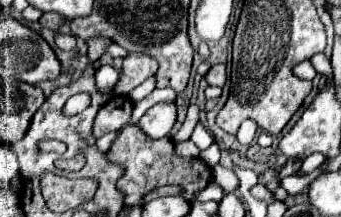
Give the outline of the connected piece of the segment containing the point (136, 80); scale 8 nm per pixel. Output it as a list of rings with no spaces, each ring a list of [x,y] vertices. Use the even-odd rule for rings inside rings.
[[[131,53],[124,61],[119,82],[117,82],[117,92],[127,94],[139,86],[143,80],[153,76],[158,70],[158,63],[149,54]]]

